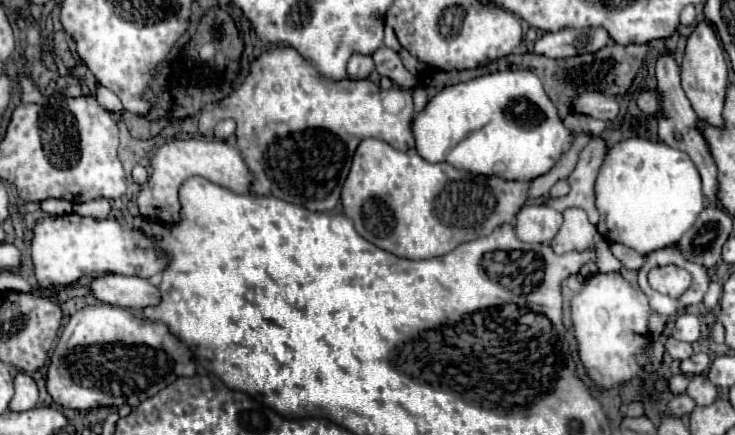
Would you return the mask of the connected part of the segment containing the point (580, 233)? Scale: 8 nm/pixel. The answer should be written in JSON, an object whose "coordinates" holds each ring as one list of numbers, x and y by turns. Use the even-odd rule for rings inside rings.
{"coordinates":[[567,208,563,212,563,226,557,232,557,236,551,242,551,248,557,254,565,254,571,250,585,250,593,244,593,238,597,234,597,228,591,226,587,212,579,208]]}

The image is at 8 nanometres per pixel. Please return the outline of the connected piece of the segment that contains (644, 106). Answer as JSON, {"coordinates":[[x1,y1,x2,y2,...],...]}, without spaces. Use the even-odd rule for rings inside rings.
{"coordinates":[[643,92,639,98,637,98,637,106,643,110,643,112,649,112,649,114,659,114,659,102,657,102,657,94,655,92]]}

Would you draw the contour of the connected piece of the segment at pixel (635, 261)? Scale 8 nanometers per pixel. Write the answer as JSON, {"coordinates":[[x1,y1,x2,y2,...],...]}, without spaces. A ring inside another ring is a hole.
{"coordinates":[[611,244,611,252,625,264,627,270,639,270,639,266,643,266,643,256,637,254,635,250,631,250,629,246]]}

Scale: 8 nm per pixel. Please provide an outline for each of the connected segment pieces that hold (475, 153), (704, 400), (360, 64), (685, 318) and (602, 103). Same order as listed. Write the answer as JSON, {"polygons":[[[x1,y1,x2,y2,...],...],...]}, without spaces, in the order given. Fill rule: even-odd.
{"polygons":[[[505,70,493,72,469,82,443,88,429,104,415,116,413,134,417,142,417,152,427,162,447,162,473,174,499,176,517,182,531,182,541,174,547,174,563,156,565,144,571,148,575,134,565,128,557,114,555,104,545,94,541,80,529,70]],[[699,374,699,376,693,376,689,386,687,386,687,394,699,404,699,406,707,406,711,402,715,402,719,398,719,390,717,386,705,376,705,374]],[[353,54,349,58,349,66,347,66,347,74,351,78,367,78,373,70,373,60,371,56,365,54]],[[683,314,675,320,675,330,673,330,673,338,675,340,683,340,683,342,691,342,695,344,701,336,701,320,695,314]],[[587,92,587,94,575,94,573,96,573,108,579,114,587,114,599,120,613,120,619,112,619,106,613,96,599,94,599,92]]]}

